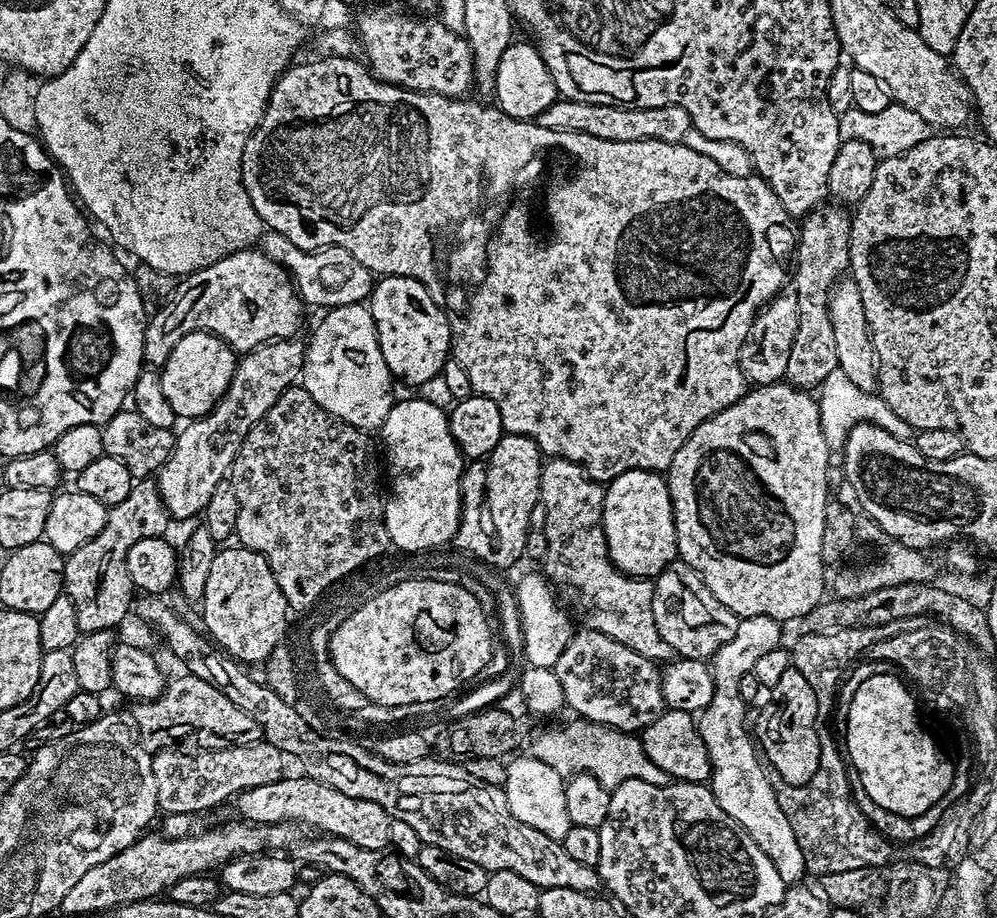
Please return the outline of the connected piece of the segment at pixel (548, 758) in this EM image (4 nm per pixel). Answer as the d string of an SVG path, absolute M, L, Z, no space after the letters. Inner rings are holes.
M574 718L573 721L558 728L538 733L526 748L527 755L551 766L563 778L586 772L594 767L594 748L596 748L596 768L594 775L601 787L613 788L626 779L643 779L652 785L666 785L670 781L667 773L647 758L642 741L633 733L613 734L611 729L601 729L600 736L594 738L596 725L592 720Z

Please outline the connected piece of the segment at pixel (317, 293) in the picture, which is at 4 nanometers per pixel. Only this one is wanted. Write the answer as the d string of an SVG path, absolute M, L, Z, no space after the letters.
M268 230L265 231L258 244L259 250L265 253L274 262L278 263L288 272L300 299L305 305L327 310L336 307L350 306L351 304L364 304L369 299L374 287L373 269L362 266L350 250L330 246L318 248L314 252L307 252L282 234Z

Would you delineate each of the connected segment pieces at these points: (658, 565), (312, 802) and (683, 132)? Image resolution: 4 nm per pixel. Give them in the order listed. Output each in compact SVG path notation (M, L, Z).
M632 470L620 474L605 487L603 532L607 540L608 556L612 564L628 576L656 578L670 563L679 559L670 500L662 492L652 494L652 480L652 472Z
M297 774L293 780L275 779L272 784L247 788L235 798L236 812L241 821L253 824L283 824L297 820L309 824L320 834L346 838L354 846L364 846L366 850L383 853L386 848L397 848L404 858L416 858L421 847L418 834L398 818L386 814L382 806L358 798L350 798L348 791L339 792L311 777Z
M557 100L551 106L547 107L545 112L538 115L536 118L537 123L548 130L561 130L560 128L564 128L566 130L574 130L573 132L578 134L598 138L609 138L613 135L612 128L624 128L628 124L626 138L630 142L657 140L658 142L674 142L675 144L679 144L687 141L690 133L693 131L690 114L686 114L686 110L682 110L682 106L656 104L653 108L629 107L628 109L624 109L623 107L606 102L594 103L586 100L581 101L563 102L563 100Z

